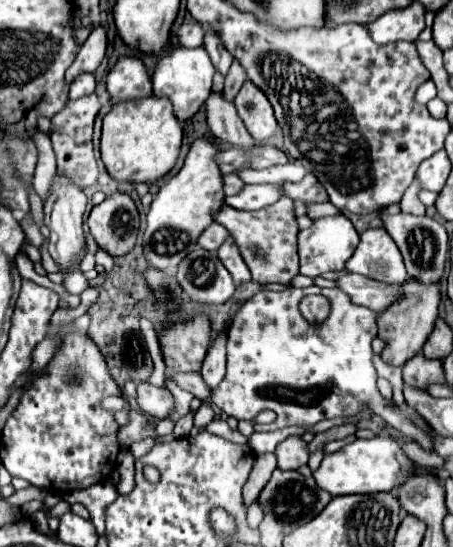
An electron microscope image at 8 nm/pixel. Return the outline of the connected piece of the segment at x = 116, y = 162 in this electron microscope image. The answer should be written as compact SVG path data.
M141 98L115 106L103 118L101 160L109 176L117 182L157 182L177 162L183 130L167 98Z

